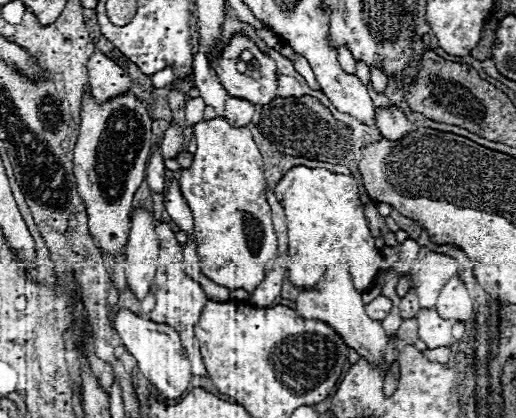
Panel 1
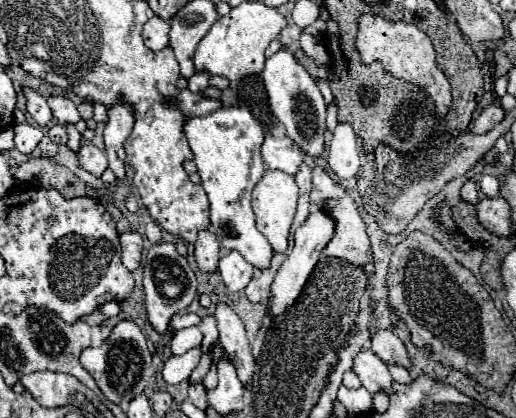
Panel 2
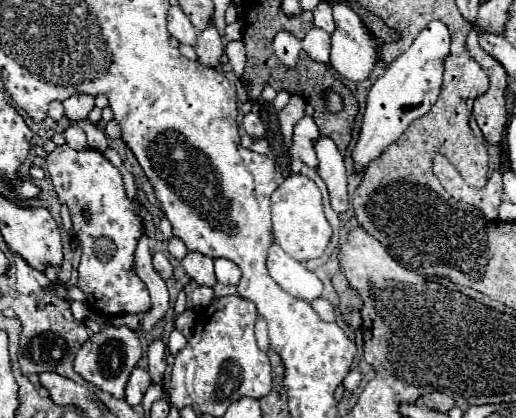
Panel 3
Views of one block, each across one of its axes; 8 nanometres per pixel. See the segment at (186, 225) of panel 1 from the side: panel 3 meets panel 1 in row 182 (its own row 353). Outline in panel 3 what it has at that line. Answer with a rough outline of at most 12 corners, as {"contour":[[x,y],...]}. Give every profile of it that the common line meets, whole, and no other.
{"contour":[[172,330],[168,352],[176,356],[186,346],[186,336]]}

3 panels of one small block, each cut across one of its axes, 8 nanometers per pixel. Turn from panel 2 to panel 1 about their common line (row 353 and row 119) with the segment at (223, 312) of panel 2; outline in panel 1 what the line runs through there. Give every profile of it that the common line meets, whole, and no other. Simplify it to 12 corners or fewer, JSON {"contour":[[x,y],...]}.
{"contour":[[228,98],[224,118],[234,128],[252,120],[254,104]]}

